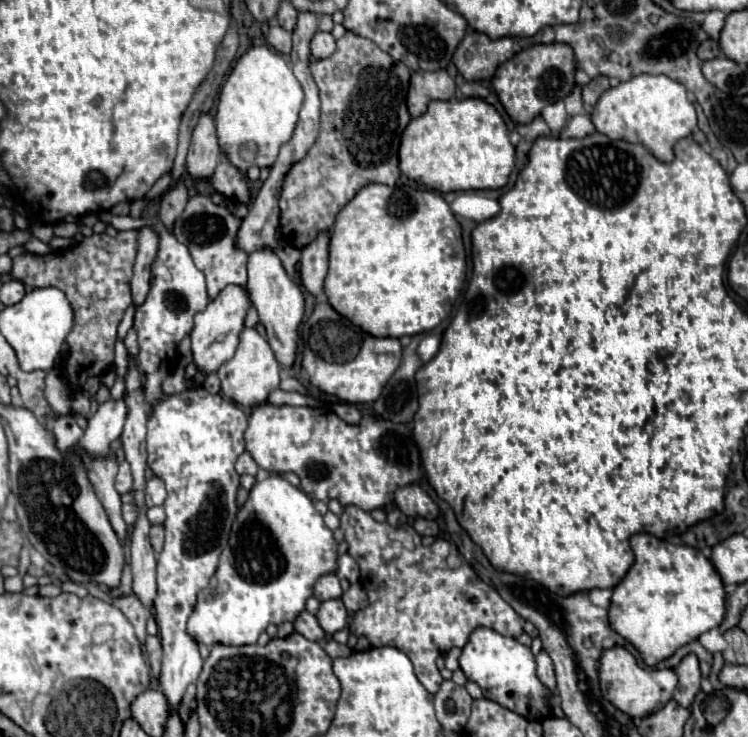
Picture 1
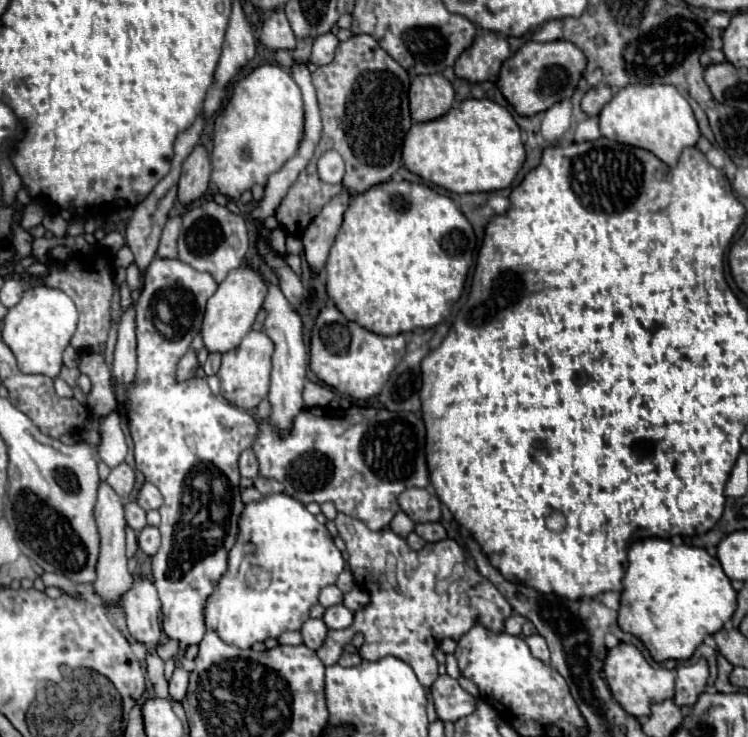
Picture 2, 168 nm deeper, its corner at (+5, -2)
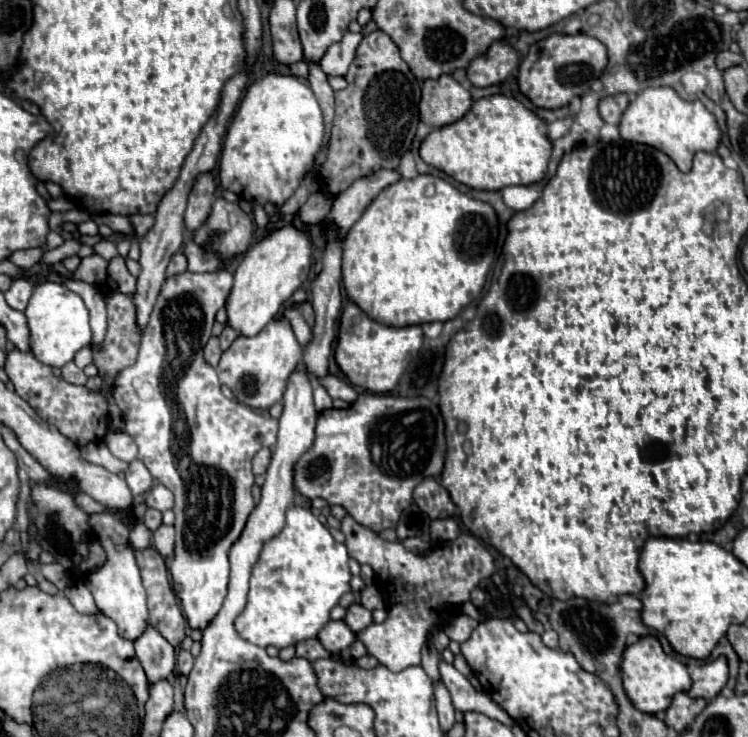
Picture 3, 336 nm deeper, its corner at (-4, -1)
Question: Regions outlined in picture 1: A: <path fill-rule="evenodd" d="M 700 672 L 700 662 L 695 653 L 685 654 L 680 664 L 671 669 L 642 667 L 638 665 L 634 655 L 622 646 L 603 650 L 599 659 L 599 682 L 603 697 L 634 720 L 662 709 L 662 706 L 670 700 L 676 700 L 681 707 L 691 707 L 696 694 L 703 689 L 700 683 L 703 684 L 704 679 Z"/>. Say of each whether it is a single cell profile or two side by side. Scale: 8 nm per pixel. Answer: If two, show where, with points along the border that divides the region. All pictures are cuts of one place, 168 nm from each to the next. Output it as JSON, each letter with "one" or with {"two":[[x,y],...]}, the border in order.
{"A":{"two":[[674,668],[673,670],[677,674],[677,685],[673,690],[673,699]]}}

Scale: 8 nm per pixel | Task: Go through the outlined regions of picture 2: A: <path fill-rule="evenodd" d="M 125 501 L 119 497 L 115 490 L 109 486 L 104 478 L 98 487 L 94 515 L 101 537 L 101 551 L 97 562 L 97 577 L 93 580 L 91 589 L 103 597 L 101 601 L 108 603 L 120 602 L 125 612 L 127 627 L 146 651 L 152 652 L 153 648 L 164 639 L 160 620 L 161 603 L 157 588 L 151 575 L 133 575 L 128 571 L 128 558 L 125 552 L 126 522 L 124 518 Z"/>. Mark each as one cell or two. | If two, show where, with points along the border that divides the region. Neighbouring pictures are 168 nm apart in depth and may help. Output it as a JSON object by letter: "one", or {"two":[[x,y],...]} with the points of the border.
{"A":{"two":[[136,575],[130,587],[120,597],[120,601]]}}

